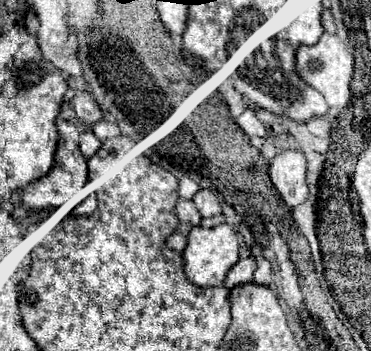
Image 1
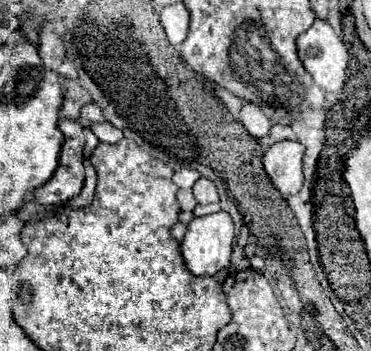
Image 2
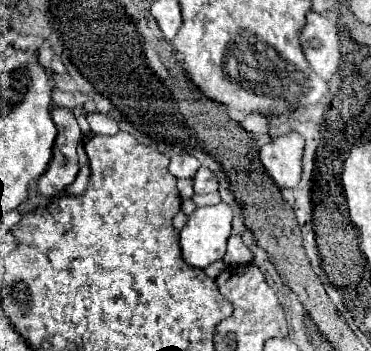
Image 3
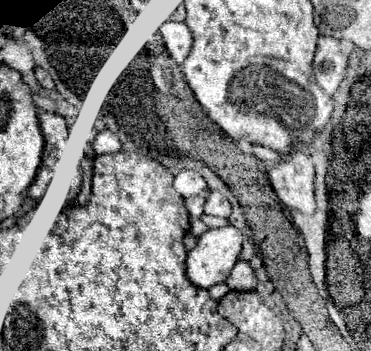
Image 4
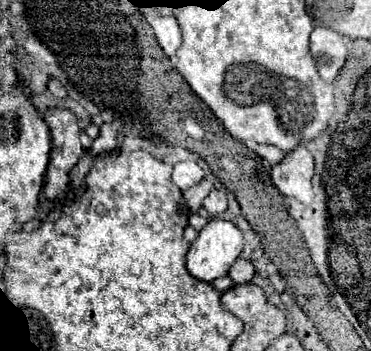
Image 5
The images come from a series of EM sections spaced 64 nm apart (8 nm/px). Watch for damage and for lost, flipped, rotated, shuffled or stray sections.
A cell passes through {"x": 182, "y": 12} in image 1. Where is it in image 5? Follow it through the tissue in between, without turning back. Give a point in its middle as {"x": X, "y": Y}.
{"x": 168, "y": 33}

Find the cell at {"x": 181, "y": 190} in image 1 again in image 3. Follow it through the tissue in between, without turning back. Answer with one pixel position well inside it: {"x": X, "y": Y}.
{"x": 184, "y": 166}

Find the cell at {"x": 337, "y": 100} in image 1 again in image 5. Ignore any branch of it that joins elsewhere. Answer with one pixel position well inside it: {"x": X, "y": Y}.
{"x": 329, "y": 49}

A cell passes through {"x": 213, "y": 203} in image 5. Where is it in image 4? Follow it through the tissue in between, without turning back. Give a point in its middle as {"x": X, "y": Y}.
{"x": 218, "y": 204}

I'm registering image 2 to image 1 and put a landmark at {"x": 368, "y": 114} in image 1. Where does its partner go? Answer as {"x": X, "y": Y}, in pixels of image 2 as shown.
{"x": 360, "y": 101}

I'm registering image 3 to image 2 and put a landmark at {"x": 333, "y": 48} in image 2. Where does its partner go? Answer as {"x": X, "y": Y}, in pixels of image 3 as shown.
{"x": 328, "y": 40}

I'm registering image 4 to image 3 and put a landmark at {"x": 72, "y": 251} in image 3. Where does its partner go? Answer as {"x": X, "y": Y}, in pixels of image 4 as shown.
{"x": 77, "y": 271}

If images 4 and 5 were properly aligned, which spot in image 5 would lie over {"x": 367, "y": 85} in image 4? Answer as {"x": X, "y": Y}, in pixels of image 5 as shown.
{"x": 364, "y": 75}

